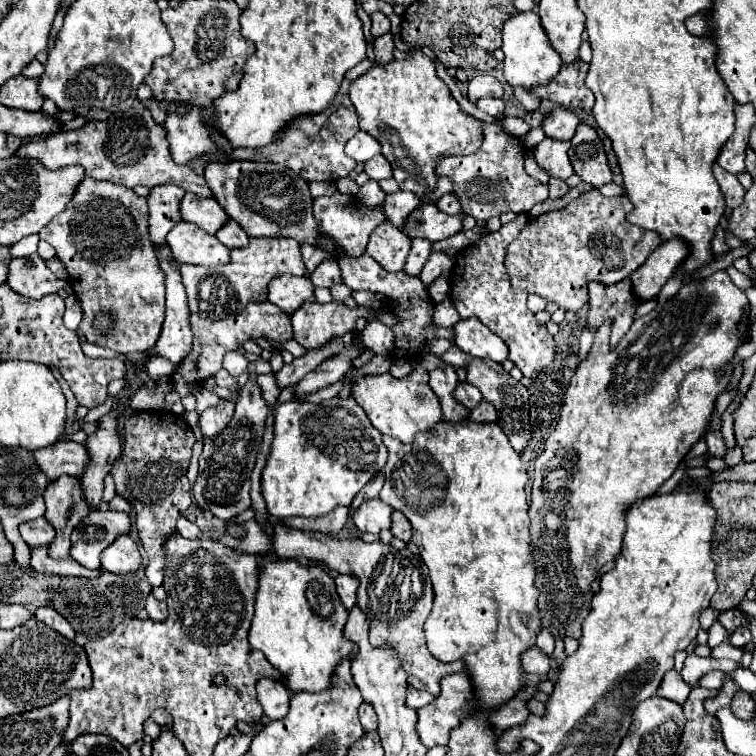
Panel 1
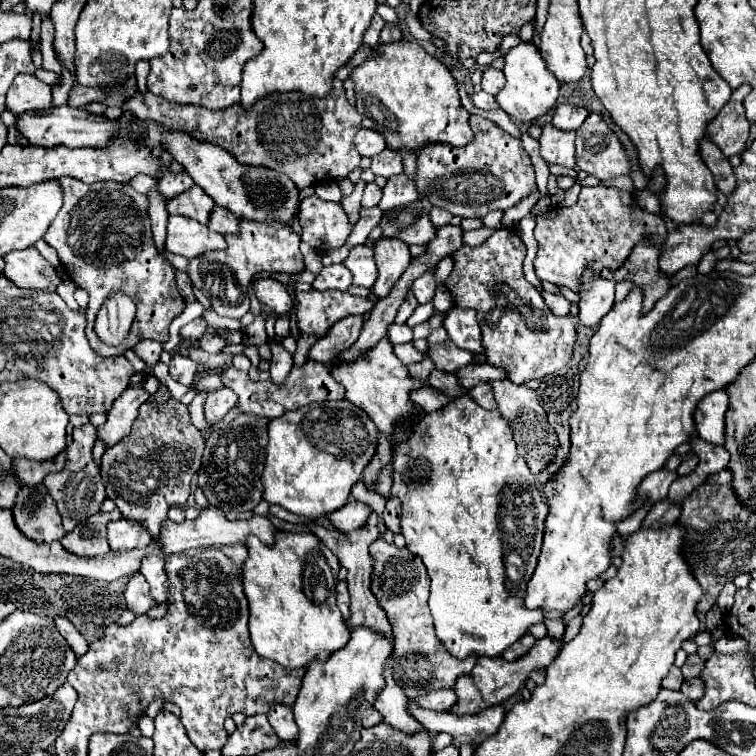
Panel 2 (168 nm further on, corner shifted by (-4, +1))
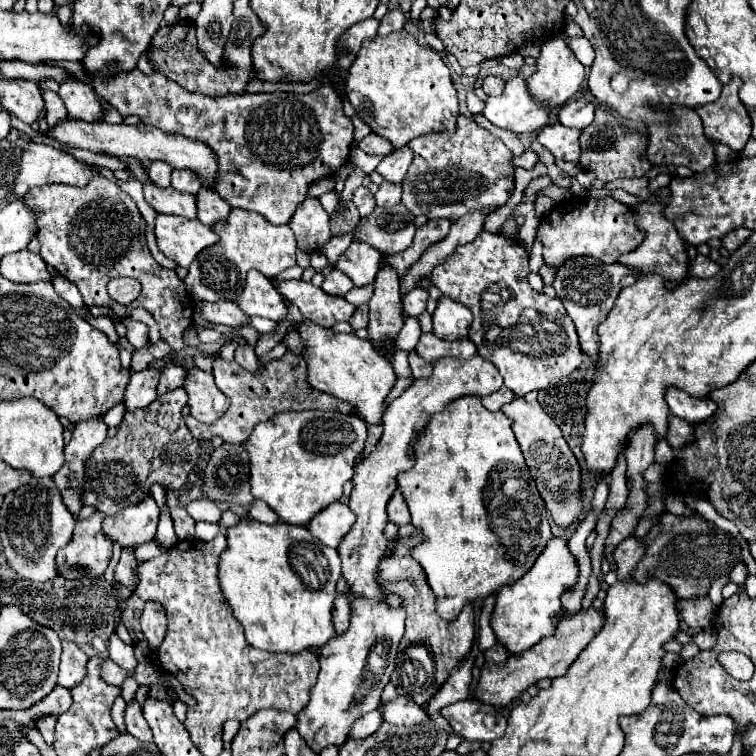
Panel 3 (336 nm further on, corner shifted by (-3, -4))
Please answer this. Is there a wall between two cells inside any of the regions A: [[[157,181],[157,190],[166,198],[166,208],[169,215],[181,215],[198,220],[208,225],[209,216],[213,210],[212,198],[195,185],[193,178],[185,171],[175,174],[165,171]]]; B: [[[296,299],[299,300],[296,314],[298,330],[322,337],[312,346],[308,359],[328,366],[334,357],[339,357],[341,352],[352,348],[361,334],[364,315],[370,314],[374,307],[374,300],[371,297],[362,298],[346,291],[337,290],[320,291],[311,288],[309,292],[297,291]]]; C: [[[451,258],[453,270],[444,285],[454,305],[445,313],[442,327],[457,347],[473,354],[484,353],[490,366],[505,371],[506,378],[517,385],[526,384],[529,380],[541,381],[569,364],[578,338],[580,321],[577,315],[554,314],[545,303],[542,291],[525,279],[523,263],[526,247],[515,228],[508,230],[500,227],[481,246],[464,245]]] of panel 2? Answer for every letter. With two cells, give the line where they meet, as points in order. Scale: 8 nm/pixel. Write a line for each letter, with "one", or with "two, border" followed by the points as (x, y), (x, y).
A: two, border (194, 185), (180, 193), (166, 200)
B: two, border (363, 315), (351, 314), (342, 317), (321, 336)
C: two, border (454, 305), (462, 308), (472, 308), (476, 312), (484, 352)

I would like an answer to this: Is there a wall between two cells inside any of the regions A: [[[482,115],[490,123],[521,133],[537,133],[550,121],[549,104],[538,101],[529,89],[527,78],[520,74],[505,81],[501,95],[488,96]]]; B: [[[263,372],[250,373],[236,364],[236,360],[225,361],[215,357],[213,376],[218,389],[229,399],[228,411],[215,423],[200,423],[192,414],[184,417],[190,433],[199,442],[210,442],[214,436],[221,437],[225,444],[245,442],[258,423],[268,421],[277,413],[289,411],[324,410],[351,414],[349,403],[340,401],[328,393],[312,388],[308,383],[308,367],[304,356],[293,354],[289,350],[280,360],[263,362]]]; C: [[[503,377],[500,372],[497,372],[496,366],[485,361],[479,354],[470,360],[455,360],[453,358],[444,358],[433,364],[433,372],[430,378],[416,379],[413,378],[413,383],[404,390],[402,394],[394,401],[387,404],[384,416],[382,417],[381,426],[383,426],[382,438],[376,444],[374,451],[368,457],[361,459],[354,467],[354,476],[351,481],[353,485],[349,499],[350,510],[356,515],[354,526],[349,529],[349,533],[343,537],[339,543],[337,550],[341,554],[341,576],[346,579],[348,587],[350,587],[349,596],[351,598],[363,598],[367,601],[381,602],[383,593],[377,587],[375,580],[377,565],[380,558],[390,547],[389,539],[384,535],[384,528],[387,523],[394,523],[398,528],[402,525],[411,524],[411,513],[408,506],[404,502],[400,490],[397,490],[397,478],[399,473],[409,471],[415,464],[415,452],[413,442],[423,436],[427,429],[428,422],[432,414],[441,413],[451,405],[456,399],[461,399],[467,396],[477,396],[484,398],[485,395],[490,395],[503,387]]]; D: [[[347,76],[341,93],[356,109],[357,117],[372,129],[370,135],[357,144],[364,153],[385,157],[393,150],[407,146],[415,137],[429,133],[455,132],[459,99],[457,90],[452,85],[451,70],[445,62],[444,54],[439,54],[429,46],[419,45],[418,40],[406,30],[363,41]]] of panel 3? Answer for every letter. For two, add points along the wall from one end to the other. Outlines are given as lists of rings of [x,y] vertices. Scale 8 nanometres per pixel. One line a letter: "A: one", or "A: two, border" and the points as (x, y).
A: one
B: one
C: two, border (397, 490), (388, 499), (386, 505), (388, 521)
D: two, border (371, 133), (380, 134), (395, 148)

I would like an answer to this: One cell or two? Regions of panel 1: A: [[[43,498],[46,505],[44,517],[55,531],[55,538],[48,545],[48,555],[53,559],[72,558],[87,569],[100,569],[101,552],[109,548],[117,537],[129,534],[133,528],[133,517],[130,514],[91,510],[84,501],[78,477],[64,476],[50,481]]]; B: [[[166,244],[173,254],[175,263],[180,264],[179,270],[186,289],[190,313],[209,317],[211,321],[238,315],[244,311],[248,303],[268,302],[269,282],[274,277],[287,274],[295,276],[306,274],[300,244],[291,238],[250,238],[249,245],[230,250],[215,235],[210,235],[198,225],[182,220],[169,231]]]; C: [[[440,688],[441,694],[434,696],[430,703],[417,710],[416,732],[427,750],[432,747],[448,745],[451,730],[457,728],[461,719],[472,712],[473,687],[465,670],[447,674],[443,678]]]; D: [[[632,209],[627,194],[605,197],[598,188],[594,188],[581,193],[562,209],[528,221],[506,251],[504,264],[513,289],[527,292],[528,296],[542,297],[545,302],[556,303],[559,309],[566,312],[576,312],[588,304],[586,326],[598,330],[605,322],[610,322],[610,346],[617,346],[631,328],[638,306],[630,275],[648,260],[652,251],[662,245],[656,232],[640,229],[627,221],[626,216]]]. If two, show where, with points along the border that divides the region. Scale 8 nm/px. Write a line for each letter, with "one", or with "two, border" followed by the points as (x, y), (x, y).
A: two, border (91, 510), (70, 533), (70, 557)
B: two, border (230, 250), (229, 261), (222, 265), (207, 267), (196, 264), (180, 264)
C: one
D: two, border (629, 278), (612, 284), (603, 284), (593, 280), (587, 285), (588, 303)

